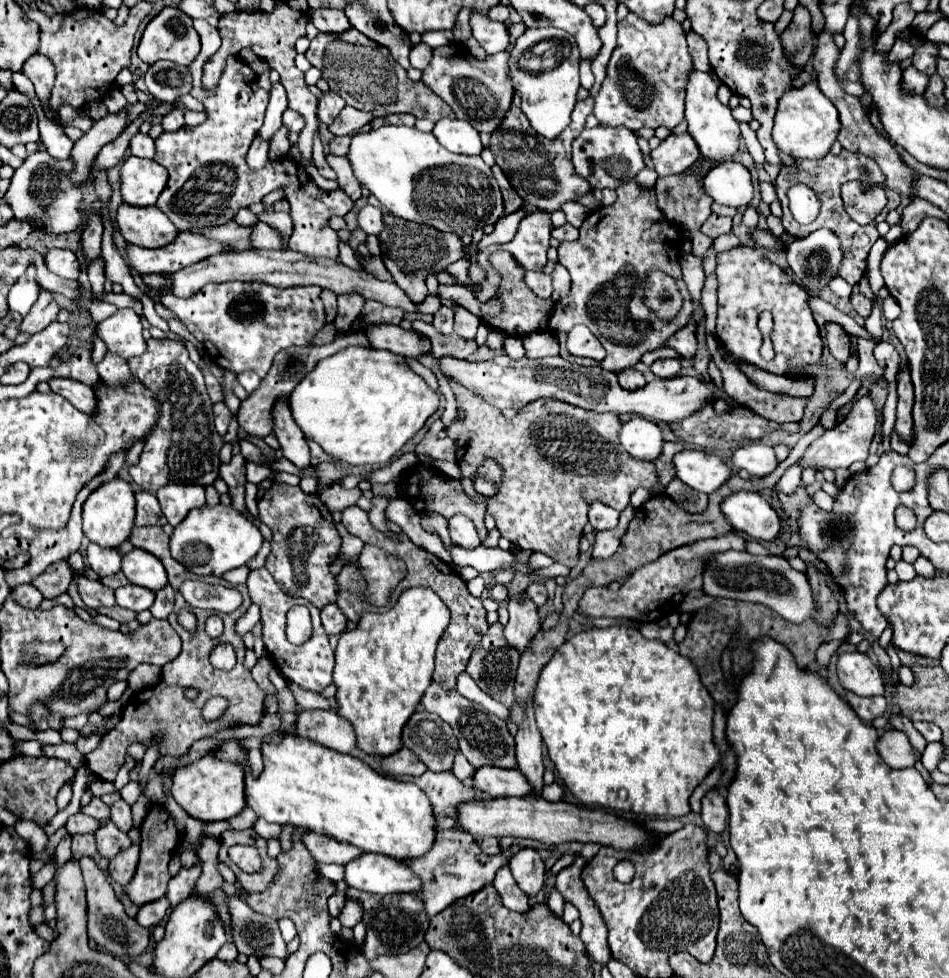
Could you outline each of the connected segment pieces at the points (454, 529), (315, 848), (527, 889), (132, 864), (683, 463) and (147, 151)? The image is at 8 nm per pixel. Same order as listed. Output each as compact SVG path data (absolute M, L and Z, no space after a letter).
M452 516L448 520L448 530L450 530L452 542L456 542L464 548L476 548L480 544L476 526L466 516Z
M306 832L304 844L306 844L308 852L314 856L314 860L322 862L322 864L344 866L344 864L348 864L348 860L356 860L356 856L362 856L360 848L332 840L332 838L328 838L324 834L316 834L316 832Z
M530 848L520 850L518 854L512 856L508 868L526 896L530 898L538 896L538 892L544 886L544 862L540 854L536 854L536 850Z
M132 844L130 848L126 848L124 852L118 852L110 864L108 864L108 872L110 876L120 884L128 884L136 872L136 866L138 866L138 856L140 856L140 846Z
M682 450L674 458L676 476L690 488L710 494L730 480L732 468L718 456L704 450Z
M142 132L134 134L130 140L130 152L134 156L140 156L140 158L154 158L154 154L156 154L154 140Z

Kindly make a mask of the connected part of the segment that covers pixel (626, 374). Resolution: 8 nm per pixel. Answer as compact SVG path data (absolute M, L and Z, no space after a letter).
M628 368L628 370L620 372L618 374L618 382L620 382L620 386L624 390L638 390L638 388L644 388L644 384L646 384L644 376L634 368Z

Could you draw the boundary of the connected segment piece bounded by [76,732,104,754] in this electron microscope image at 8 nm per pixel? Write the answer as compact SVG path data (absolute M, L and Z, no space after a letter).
M98 732L98 734L92 734L92 736L88 736L88 738L80 738L78 742L76 742L76 746L78 746L78 750L82 752L82 754L88 754L88 752L92 752L96 746L98 746L98 740L102 738L102 734L104 732Z

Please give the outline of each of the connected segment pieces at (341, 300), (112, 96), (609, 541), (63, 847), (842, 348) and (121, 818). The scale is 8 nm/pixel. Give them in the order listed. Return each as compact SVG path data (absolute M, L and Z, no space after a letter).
M342 294L338 296L338 314L334 320L336 332L348 332L358 318L364 306L364 298L360 294Z
M112 88L112 90L108 92L108 96L104 98L104 102L106 102L106 106L108 106L108 112L110 112L110 114L116 114L116 112L120 112L120 110L124 110L124 108L128 106L126 98L120 94L120 90L118 90L118 88Z
M628 506L622 514L620 514L620 524L614 530L606 530L606 532L598 532L596 534L596 544L594 544L594 558L610 558L622 540L622 534L626 532L630 520L634 516L634 508Z
M64 836L56 848L56 858L60 864L66 864L72 856L70 856L70 836Z
M828 322L828 324L826 324L826 344L828 344L828 348L830 348L830 354L832 354L838 362L846 364L846 360L850 358L850 338L848 338L848 334L846 334L838 324L834 324L834 322Z
M120 800L112 806L112 822L122 830L122 832L130 832L132 828L132 814L130 814L130 806Z

